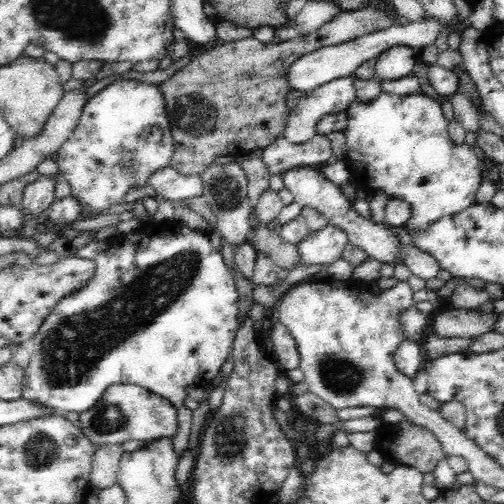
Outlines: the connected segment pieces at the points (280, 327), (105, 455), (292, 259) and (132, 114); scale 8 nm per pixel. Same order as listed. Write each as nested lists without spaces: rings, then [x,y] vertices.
[[[275,320],[267,337],[272,341],[271,352],[274,352],[276,360],[284,366],[284,371],[299,368],[299,352],[290,331],[280,321]]]
[[[104,444],[97,447],[92,459],[92,468],[89,476],[89,484],[93,488],[102,490],[110,488],[117,483],[117,476],[124,454],[121,445]]]
[[[266,225],[251,228],[246,236],[248,243],[258,253],[266,254],[276,268],[288,271],[298,266],[298,249],[296,245],[287,244],[277,231],[269,231]]]
[[[117,79],[85,101],[77,128],[57,151],[59,176],[72,188],[71,196],[77,198],[81,210],[97,216],[110,206],[118,204],[129,190],[147,185],[154,172],[171,167],[173,158],[173,135],[164,95],[160,87],[137,79]]]

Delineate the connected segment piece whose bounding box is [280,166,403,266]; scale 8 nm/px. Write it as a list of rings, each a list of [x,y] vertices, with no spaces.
[[[295,167],[283,173],[285,188],[294,195],[294,201],[302,206],[309,206],[324,214],[328,223],[342,229],[348,235],[349,243],[359,247],[369,258],[382,264],[403,264],[401,262],[402,242],[400,238],[384,223],[377,223],[364,218],[356,212],[350,199],[342,193],[340,186],[327,180],[321,173],[320,167]]]

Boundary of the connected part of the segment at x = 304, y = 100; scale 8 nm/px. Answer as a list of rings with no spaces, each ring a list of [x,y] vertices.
[[[350,75],[344,78],[328,81],[326,84],[311,90],[300,98],[296,109],[290,110],[287,119],[286,128],[283,131],[284,136],[291,144],[308,143],[317,134],[318,122],[324,118],[324,115],[343,112],[353,104],[356,99],[356,87],[354,86],[354,76]]]

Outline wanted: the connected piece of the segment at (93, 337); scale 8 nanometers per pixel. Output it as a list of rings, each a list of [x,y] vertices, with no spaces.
[[[174,219],[156,223],[153,220],[142,222],[140,226],[128,234],[114,234],[108,240],[97,240],[94,238],[86,246],[78,250],[77,256],[93,261],[95,271],[86,287],[80,288],[62,299],[56,306],[52,307],[51,314],[43,320],[39,331],[34,337],[34,350],[28,366],[25,368],[25,384],[23,385],[21,398],[27,402],[37,404],[54,414],[66,415],[67,412],[84,412],[92,408],[104,392],[115,384],[136,384],[138,387],[148,389],[149,392],[158,393],[159,396],[167,398],[178,409],[187,398],[186,388],[188,386],[204,387],[213,378],[216,378],[222,370],[222,364],[230,356],[233,340],[238,327],[238,288],[234,286],[234,276],[229,268],[226,268],[222,254],[217,253],[211,244],[211,239],[206,233],[192,229],[180,221]]]

